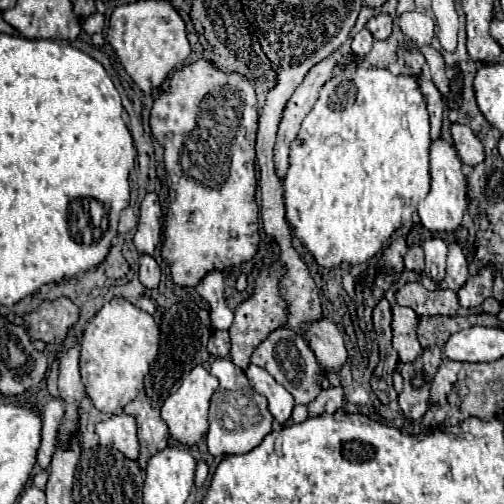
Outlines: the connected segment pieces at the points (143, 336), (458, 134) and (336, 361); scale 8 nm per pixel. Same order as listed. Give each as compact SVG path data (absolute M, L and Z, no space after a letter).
M122 297L108 301L92 317L82 333L80 373L86 395L92 399L96 409L112 415L116 411L122 411L122 407L138 395L144 377L150 371L150 363L156 359L158 339L160 329L154 317Z
M454 123L452 125L452 141L454 141L454 147L462 159L464 165L480 165L484 161L484 145L482 141L472 133L472 129L468 125L460 125L460 123Z
M324 317L318 321L310 321L310 325L306 325L304 339L316 353L316 359L322 367L330 371L340 371L340 367L346 363L344 337L334 325L334 321Z

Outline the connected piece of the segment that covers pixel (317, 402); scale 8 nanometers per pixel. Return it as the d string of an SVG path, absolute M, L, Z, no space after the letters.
M330 387L330 389L322 389L320 395L308 405L308 413L310 417L322 415L322 413L334 413L342 405L344 405L342 387Z

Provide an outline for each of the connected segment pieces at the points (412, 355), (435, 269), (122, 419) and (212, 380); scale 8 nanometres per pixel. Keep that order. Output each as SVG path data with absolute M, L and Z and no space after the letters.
M398 283L388 289L386 299L390 301L392 307L392 347L398 353L400 361L414 361L420 353L422 347L416 339L416 325L418 325L418 315L410 307L400 307L394 301L394 291L398 289Z
M428 239L424 245L424 255L426 255L426 267L424 273L430 279L440 281L446 271L446 243L442 239Z
M112 415L96 425L96 435L100 437L100 445L114 447L128 459L138 459L138 437L136 423L130 415Z
M196 365L190 371L188 381L182 383L180 389L164 401L164 405L162 405L162 419L166 421L166 425L170 429L170 435L178 443L194 445L194 443L198 443L206 435L206 431L208 431L208 405L210 405L210 397L212 397L212 393L216 389L218 389L218 379L214 375L210 375L206 367Z

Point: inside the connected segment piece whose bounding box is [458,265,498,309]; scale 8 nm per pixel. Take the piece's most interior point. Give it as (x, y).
(477, 288)

